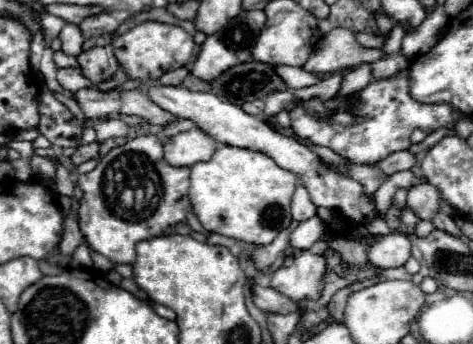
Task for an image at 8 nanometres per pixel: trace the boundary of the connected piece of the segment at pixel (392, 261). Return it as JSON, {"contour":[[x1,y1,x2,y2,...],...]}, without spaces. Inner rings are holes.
{"contour":[[387,234,375,240,367,254,369,260,381,270,397,268,411,258,411,240,405,234]]}

